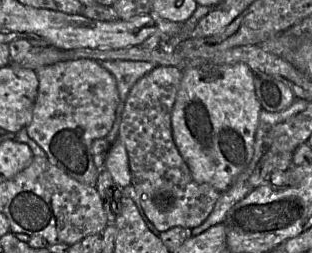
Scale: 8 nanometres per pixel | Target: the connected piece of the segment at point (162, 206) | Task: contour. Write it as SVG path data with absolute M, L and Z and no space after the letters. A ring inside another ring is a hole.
M158 65L131 88L122 112L117 138L127 150L131 184L144 213L160 232L173 227L193 229L212 212L221 192L196 183L174 142L171 114L182 79L182 69Z

